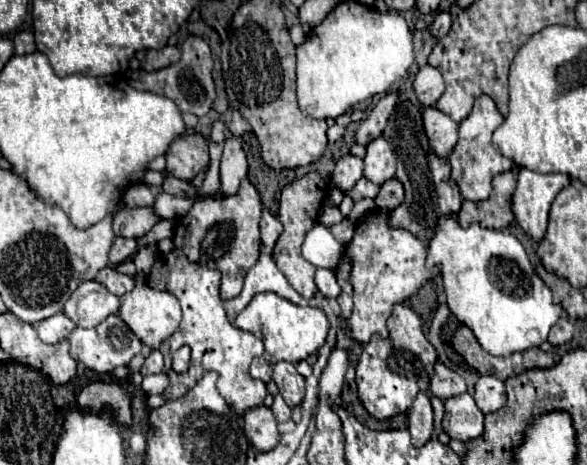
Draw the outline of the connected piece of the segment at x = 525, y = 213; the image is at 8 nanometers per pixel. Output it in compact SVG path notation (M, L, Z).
M520 169L518 185L512 197L512 211L520 227L534 239L542 241L548 225L548 211L554 197L570 185L570 177L562 173L542 175L538 171Z

